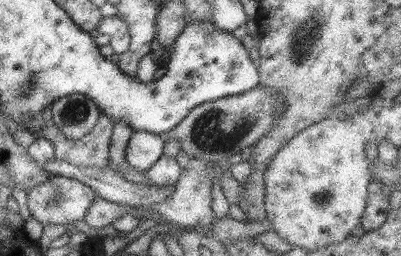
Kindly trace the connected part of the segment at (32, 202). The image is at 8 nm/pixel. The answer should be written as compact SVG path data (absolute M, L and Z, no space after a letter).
M63 176L48 177L44 183L27 190L27 208L30 218L43 227L46 223L67 226L80 221L94 200L95 191L84 183Z

